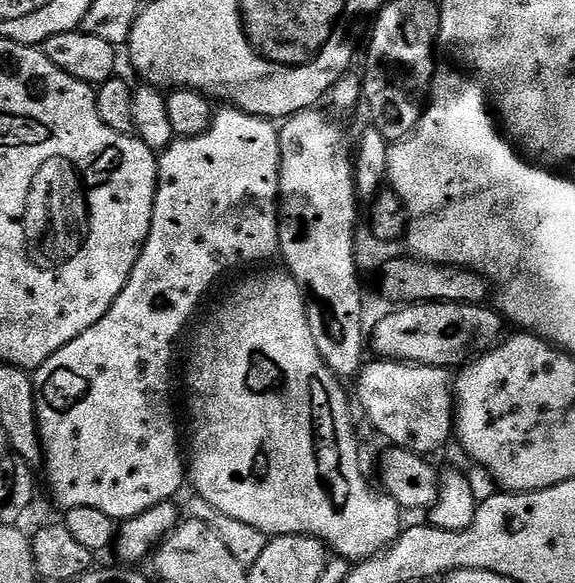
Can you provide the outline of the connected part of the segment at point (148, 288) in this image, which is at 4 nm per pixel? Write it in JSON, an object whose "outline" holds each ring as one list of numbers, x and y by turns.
{"outline":[[223,106,214,113,206,132,196,136,185,136,172,140,168,148,158,153,159,187,155,189,153,214,147,241,139,252,137,262,127,279,127,285,113,302,113,306,89,330,85,330,73,342,61,346,39,368,34,369,35,414,39,423,39,437,43,440,43,459,47,468,47,484,51,487,51,496,63,510,77,506,89,506,109,514,116,522,124,522,159,503,174,501,175,495,185,488,185,456,179,453,179,432,175,429,175,416,171,413,171,351,175,348,175,339,183,327,191,320,191,315,199,308,199,303,207,296,207,291,218,282,219,276,226,274,238,264,259,264,273,257,279,251,279,227,277,211,279,201,279,128,266,116,254,116,240,108]]}

